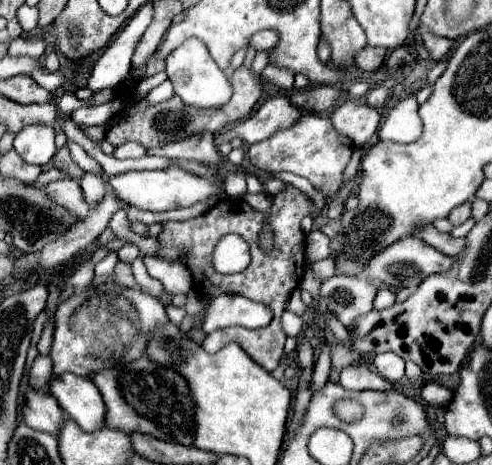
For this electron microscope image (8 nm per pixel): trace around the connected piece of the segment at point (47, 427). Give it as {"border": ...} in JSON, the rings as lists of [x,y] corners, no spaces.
{"border":[[[35,389],[29,391],[25,395],[25,405],[21,411],[23,411],[23,421],[37,431],[59,435],[65,423],[65,413],[59,407],[57,399],[43,391],[35,391]]]}

